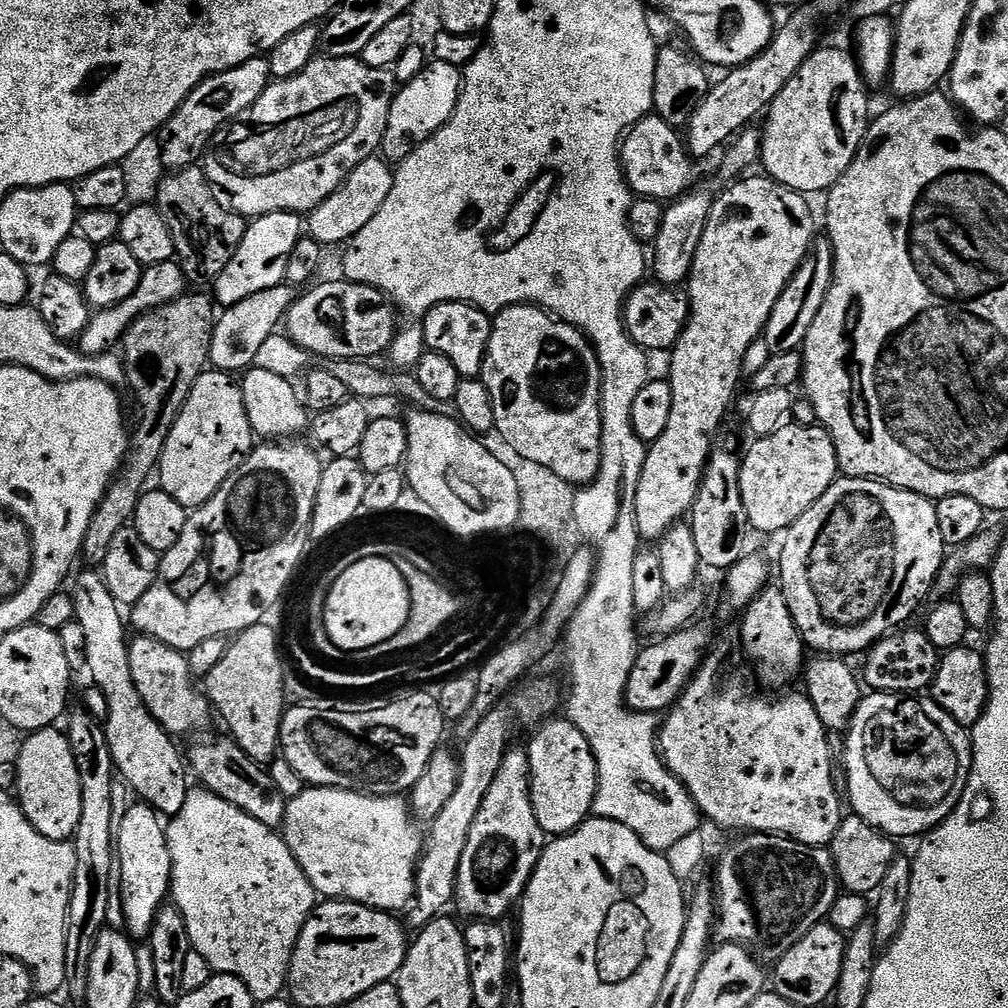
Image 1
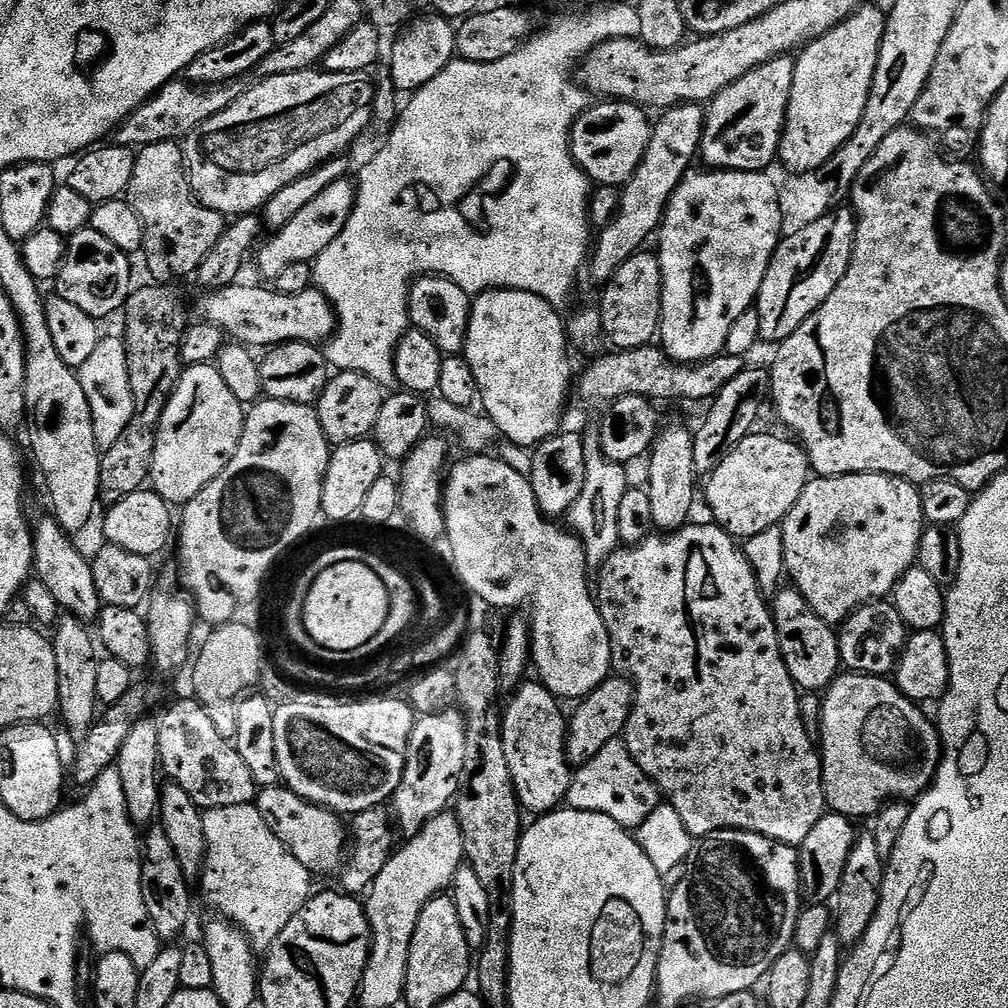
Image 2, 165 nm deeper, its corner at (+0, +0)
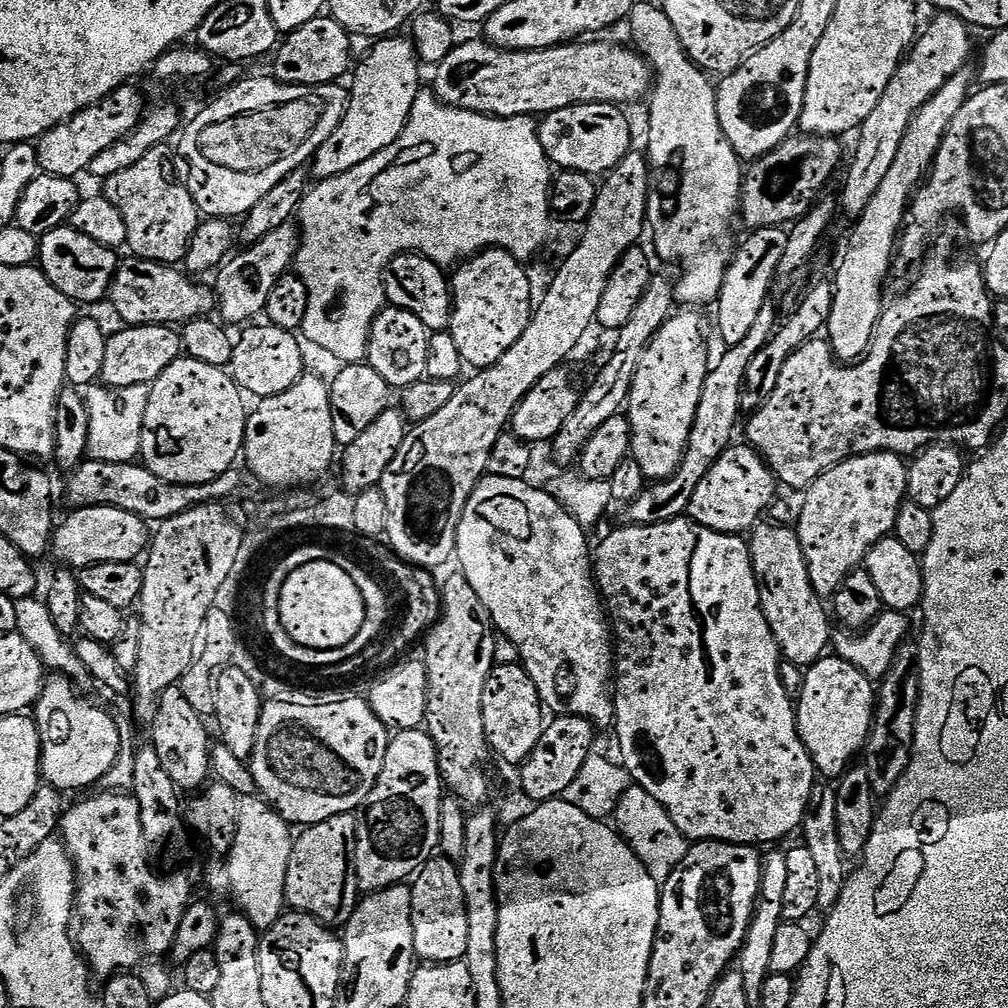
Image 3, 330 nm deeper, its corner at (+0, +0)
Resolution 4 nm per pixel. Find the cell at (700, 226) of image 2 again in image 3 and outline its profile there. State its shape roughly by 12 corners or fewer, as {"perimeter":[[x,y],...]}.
{"perimeter":[[632,8],[651,64],[646,224],[675,295],[719,300],[746,172],[717,85],[663,8]]}

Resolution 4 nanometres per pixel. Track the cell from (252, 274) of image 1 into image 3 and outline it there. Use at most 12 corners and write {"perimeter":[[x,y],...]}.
{"perimeter":[[377,39],[310,161],[329,180],[386,150],[422,91],[416,45]]}

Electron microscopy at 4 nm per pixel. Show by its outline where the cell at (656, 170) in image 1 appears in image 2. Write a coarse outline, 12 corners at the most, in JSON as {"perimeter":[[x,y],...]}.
{"perimeter":[[639,104],[585,109],[569,152],[593,183],[620,188],[653,125]]}

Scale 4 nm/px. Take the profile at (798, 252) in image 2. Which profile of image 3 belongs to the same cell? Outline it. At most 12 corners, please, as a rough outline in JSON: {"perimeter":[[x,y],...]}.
{"perimeter":[[933,15],[858,129],[839,193],[870,206],[906,126],[961,67],[969,25]]}

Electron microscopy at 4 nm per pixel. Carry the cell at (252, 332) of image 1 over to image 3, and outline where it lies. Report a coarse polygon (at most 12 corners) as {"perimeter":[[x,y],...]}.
{"perimeter":[[167,324],[125,326],[106,342],[100,380],[151,385],[181,359]]}

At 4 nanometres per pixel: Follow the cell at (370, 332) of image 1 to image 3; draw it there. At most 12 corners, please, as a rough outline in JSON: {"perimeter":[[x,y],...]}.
{"perimeter":[[121,259],[107,299],[125,325],[183,326],[217,307],[179,267]]}

